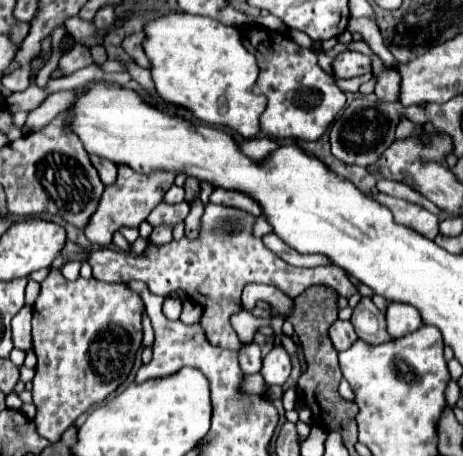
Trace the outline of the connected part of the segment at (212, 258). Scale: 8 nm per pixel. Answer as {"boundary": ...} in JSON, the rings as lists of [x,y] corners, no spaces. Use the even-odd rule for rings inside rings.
{"boundary":[[[207,204],[201,218],[201,236],[197,240],[171,240],[167,246],[147,246],[147,258],[131,256],[125,252],[113,250],[95,250],[89,254],[89,264],[93,276],[103,282],[129,282],[141,280],[149,286],[153,294],[169,296],[173,290],[183,288],[187,296],[203,308],[201,326],[211,344],[223,346],[229,350],[239,350],[243,344],[229,326],[229,316],[241,310],[241,290],[249,282],[273,284],[283,290],[289,298],[299,296],[311,286],[325,286],[339,296],[349,298],[355,294],[353,282],[347,278],[345,270],[337,266],[315,266],[315,268],[295,268],[283,262],[271,250],[261,248],[263,242],[251,236],[251,226],[255,218],[243,214],[243,210]]]}

